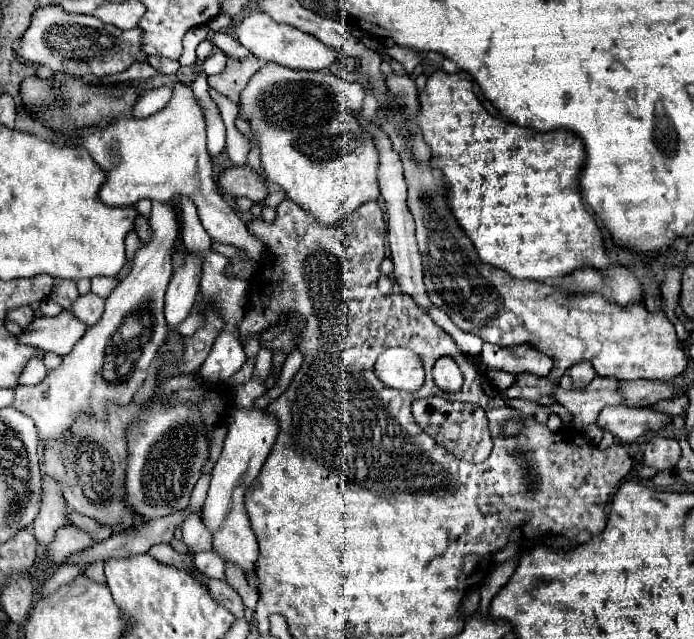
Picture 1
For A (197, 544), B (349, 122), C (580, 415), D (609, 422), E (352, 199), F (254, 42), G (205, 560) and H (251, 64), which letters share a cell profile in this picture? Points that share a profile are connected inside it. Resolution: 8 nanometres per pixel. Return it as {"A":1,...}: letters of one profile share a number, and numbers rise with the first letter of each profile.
{"A":1,"B":2,"C":3,"D":4,"E":2,"F":5,"G":6,"H":7}

